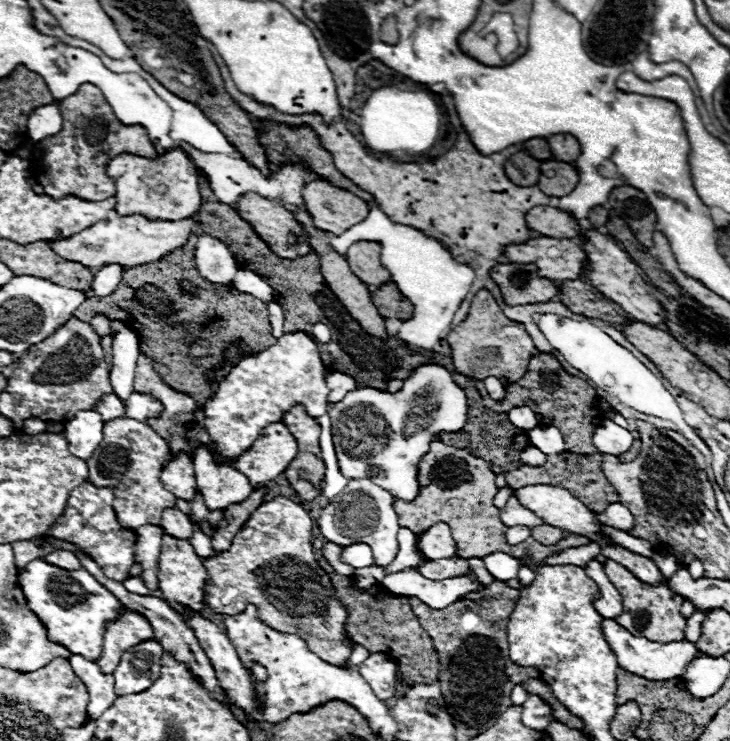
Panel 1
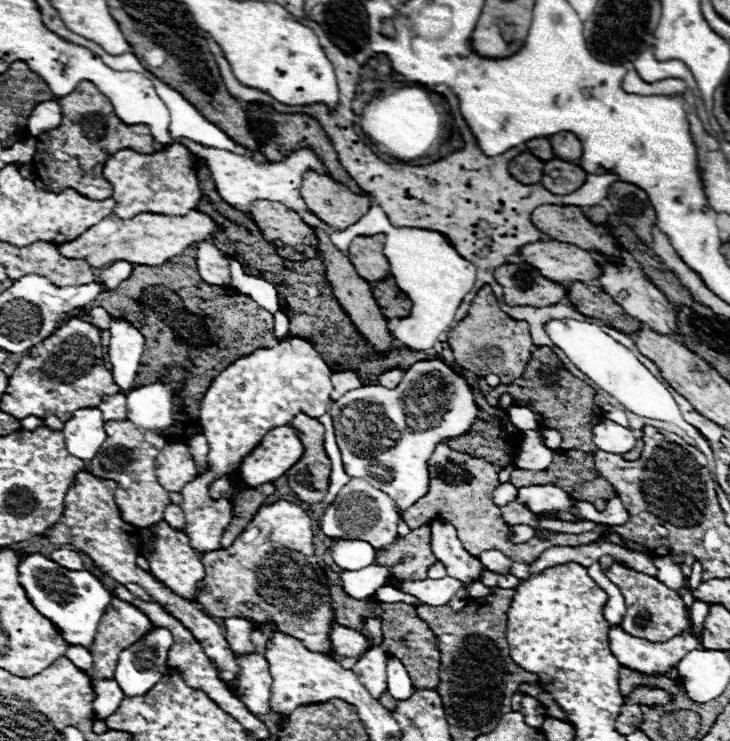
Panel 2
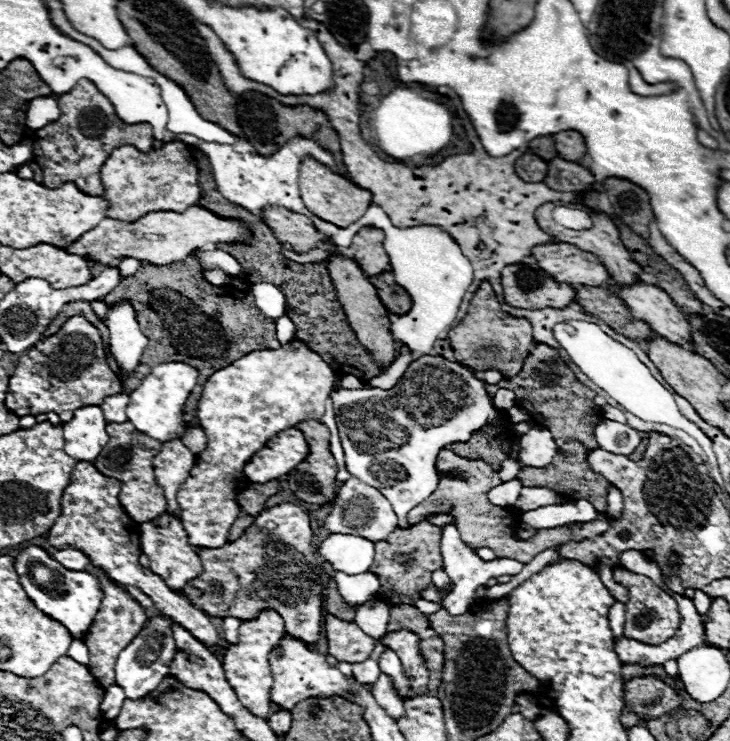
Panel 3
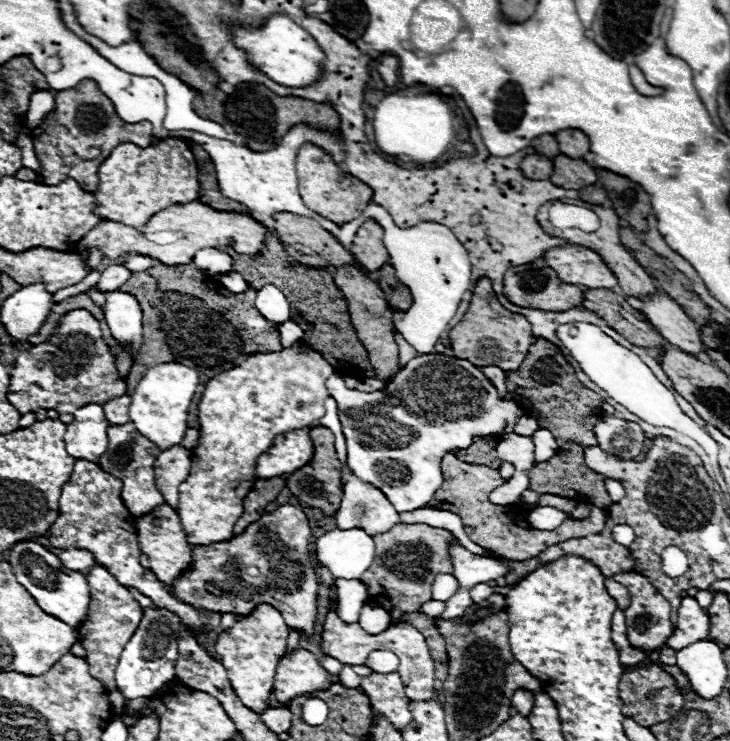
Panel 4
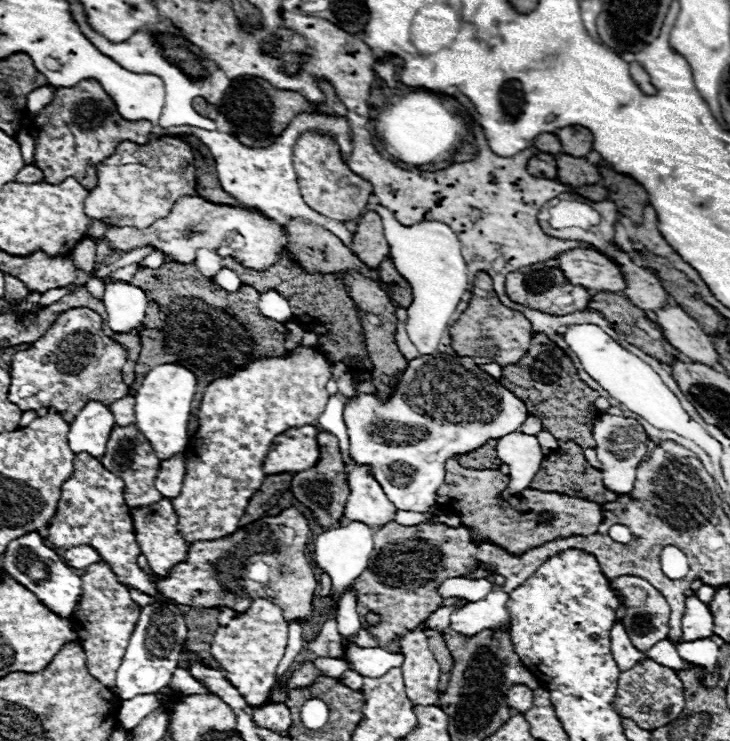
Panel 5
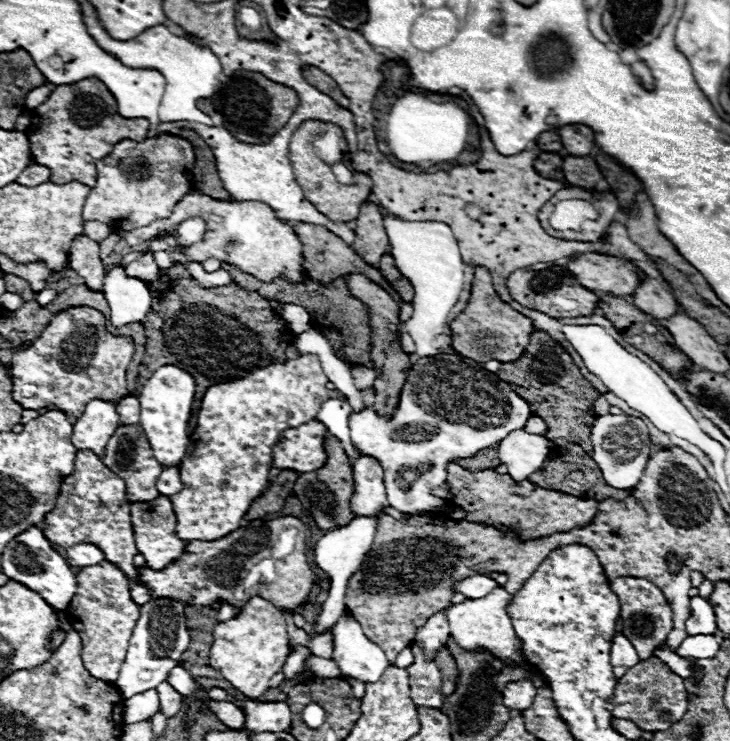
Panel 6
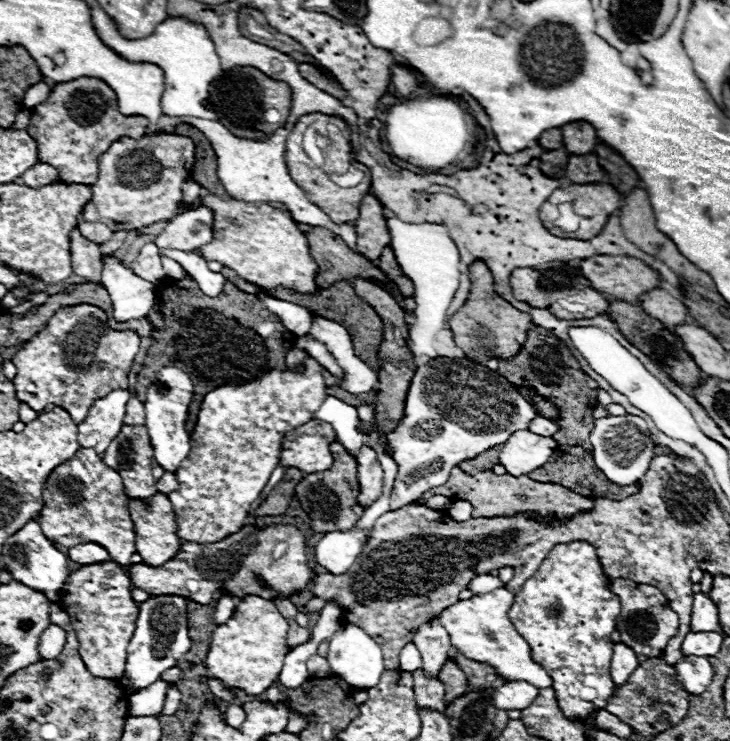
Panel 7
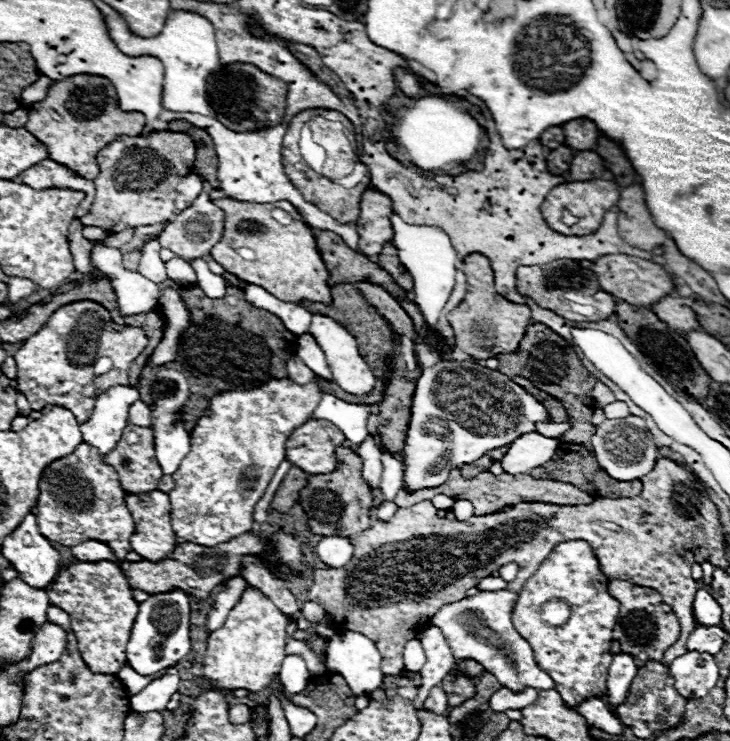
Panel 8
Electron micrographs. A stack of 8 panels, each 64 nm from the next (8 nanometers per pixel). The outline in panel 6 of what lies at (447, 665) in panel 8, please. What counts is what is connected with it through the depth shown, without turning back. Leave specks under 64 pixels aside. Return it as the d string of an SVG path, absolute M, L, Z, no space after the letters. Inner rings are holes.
M444 610L428 618L428 622L416 630L416 642L424 648L424 656L428 660L436 658L436 652L446 646L448 642L448 622L444 616Z

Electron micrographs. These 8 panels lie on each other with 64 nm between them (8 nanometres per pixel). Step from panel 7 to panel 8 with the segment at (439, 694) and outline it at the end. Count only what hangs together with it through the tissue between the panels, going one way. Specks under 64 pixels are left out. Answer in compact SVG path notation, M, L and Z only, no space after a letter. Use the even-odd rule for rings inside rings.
M434 686L434 688L432 688L428 700L424 702L424 708L426 708L426 710L432 710L432 712L436 712L436 714L442 714L442 716L448 714L450 706L448 706L448 700L446 700L446 694L444 694L442 686Z

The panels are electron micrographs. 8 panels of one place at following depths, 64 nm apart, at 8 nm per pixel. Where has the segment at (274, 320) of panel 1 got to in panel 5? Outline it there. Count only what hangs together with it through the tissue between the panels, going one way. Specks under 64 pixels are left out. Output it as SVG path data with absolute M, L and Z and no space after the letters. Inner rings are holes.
M286 322L286 348L292 350L294 346L300 346L304 336L304 330L292 322Z

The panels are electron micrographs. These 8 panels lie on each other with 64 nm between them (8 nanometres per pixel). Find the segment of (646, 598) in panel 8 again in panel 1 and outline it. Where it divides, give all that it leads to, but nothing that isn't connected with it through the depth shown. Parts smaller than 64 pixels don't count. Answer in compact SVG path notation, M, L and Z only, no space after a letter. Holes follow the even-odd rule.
M612 560L604 562L604 572L608 574L610 582L622 594L624 612L622 612L620 618L616 618L616 622L620 626L624 626L634 636L644 636L652 642L662 642L662 644L684 638L686 618L680 614L680 608L682 608L682 602L684 602L684 598L680 598L680 594L672 592L664 584L656 584L656 586L644 584L628 568L624 568L624 566L620 566L618 562L612 562Z

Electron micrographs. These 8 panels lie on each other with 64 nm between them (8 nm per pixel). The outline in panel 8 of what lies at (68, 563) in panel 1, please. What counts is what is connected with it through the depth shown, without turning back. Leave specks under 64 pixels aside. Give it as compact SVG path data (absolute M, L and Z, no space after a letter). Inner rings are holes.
M86 540L82 544L72 546L72 554L76 560L82 562L98 562L98 560L118 562L118 558L112 554L112 548L106 542L96 542L96 540Z

